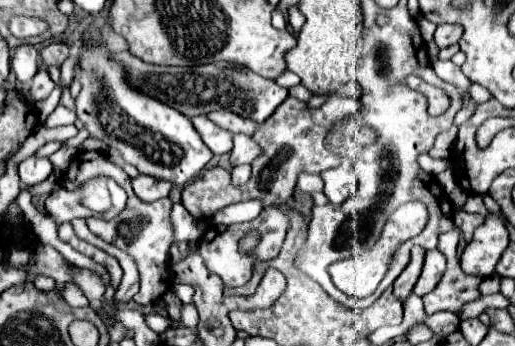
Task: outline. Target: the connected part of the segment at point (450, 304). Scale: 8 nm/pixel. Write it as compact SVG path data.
M459 230L447 232L445 236L439 237L437 249L447 256L447 272L443 274L437 288L423 296L425 314L435 314L435 312L441 312L441 310L461 314L461 310L467 302L481 298L479 284L481 284L483 278L469 276L469 274L463 272L461 262L455 254L457 242L459 242L457 236L459 236Z

